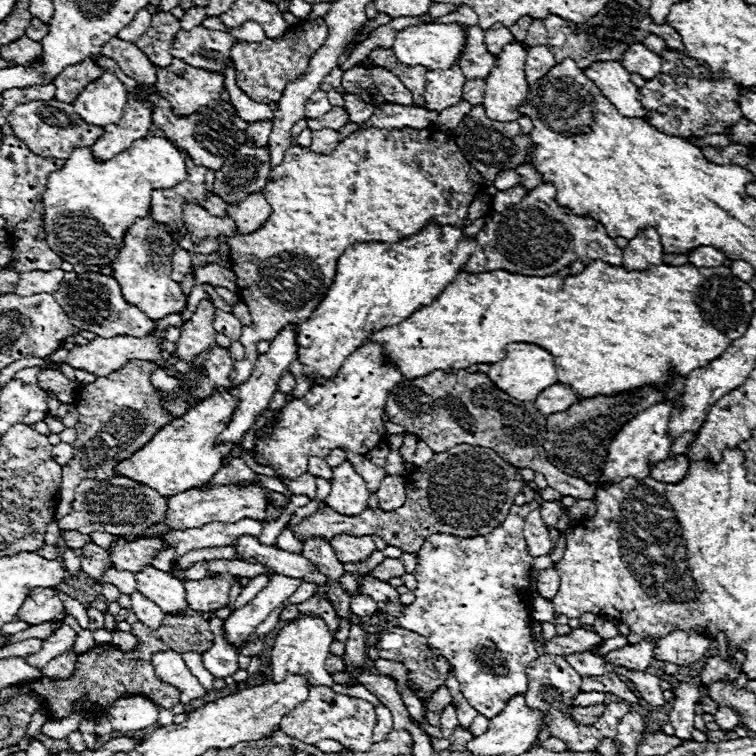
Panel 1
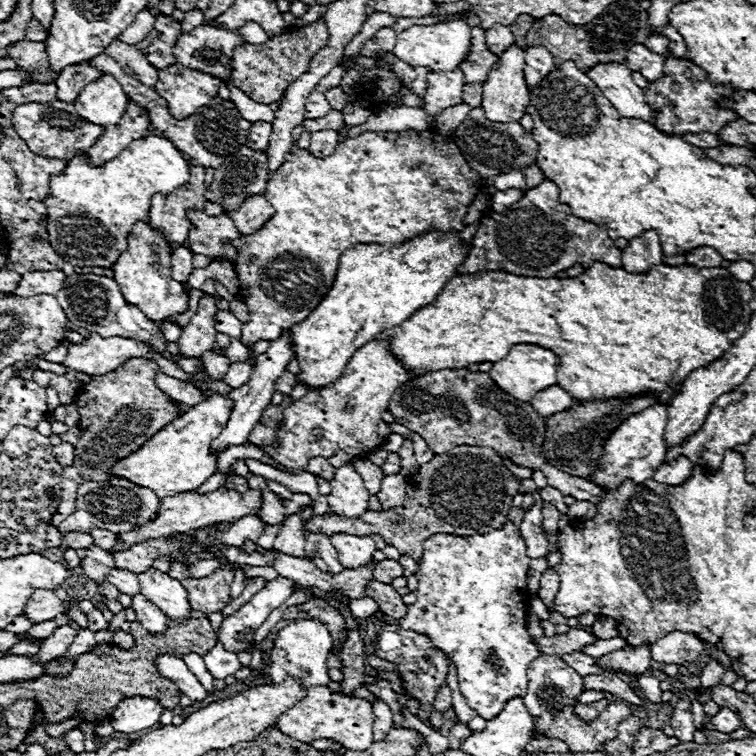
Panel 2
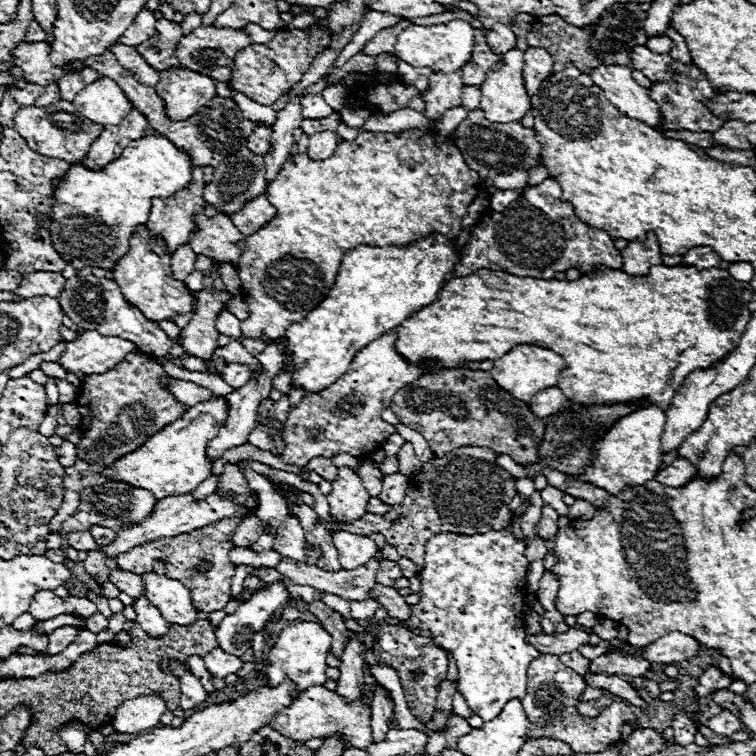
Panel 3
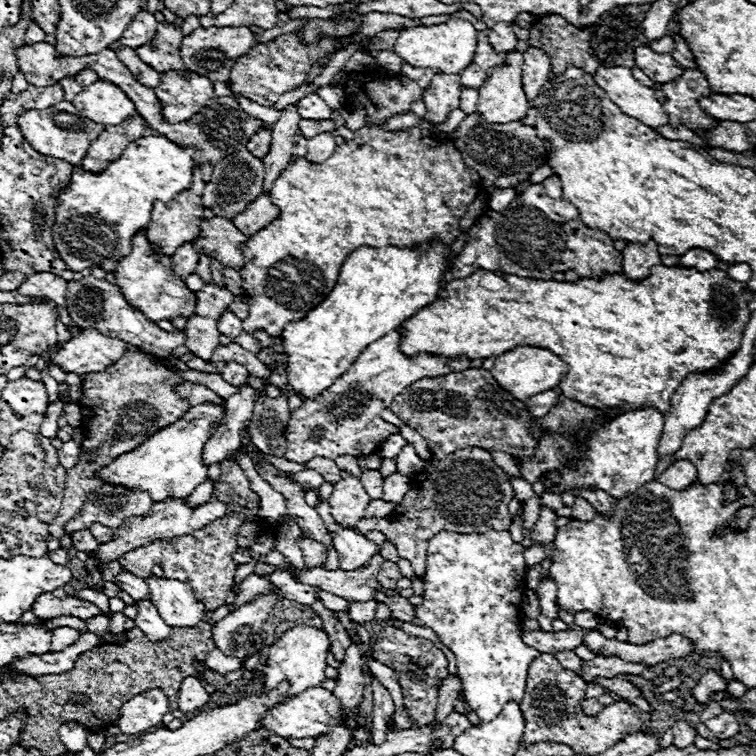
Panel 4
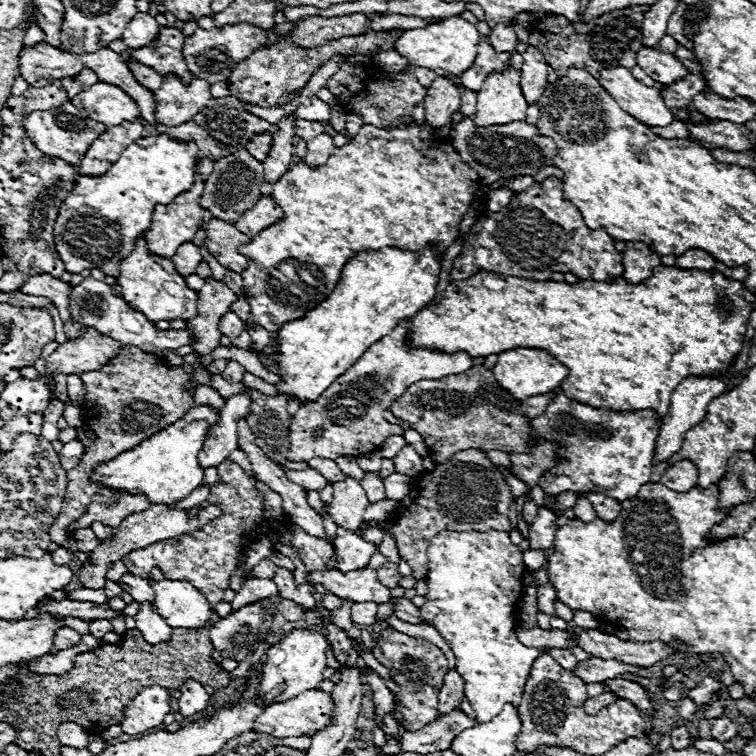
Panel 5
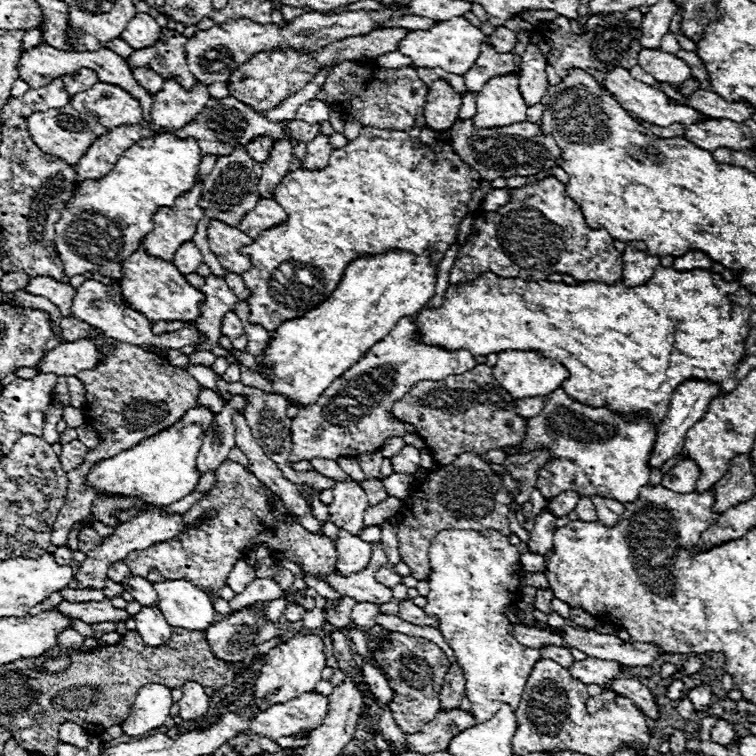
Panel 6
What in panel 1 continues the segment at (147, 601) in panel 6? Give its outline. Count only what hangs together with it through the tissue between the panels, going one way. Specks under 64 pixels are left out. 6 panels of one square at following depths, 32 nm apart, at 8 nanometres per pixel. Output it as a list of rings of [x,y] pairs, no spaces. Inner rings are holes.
[[[108,568],[108,572],[104,572],[98,584],[114,584],[122,594],[132,594],[136,590],[134,574],[128,570],[116,570],[116,568]]]

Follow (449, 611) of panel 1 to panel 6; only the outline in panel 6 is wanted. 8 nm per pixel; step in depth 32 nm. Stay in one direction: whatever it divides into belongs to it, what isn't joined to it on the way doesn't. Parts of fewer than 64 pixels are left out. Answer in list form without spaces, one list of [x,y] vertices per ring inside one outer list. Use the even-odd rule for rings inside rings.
[[[442,530],[432,538],[430,556],[430,592],[424,612],[440,620],[438,630],[456,654],[456,662],[466,678],[466,696],[478,722],[490,720],[502,704],[516,708],[528,674],[540,652],[526,648],[508,632],[506,610],[520,596],[522,562],[520,552],[508,536],[486,530]]]

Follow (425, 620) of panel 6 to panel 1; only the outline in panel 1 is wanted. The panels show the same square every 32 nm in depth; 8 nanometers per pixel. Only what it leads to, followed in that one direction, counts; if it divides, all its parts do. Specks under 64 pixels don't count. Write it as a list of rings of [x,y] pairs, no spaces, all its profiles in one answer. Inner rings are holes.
[[[364,576],[364,584],[360,584],[360,590],[362,590],[362,594],[372,596],[378,602],[378,608],[382,612],[392,614],[392,616],[400,616],[404,606],[398,600],[398,592],[388,582],[376,580],[374,576]]]

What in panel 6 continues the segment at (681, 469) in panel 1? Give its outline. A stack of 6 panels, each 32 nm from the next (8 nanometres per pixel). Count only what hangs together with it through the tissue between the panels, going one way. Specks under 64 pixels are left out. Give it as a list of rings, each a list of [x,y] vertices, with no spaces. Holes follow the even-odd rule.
[[[680,460],[668,474],[662,476],[662,486],[666,486],[668,490],[674,492],[692,492],[696,488],[696,480],[698,480],[700,468],[696,462],[692,460]]]

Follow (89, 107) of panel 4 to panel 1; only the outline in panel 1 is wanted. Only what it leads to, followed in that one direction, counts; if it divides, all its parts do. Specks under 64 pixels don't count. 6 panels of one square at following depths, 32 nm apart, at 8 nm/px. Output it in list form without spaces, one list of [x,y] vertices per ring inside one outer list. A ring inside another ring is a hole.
[[[104,72],[100,80],[94,80],[84,88],[78,98],[72,102],[76,114],[96,126],[106,126],[106,124],[116,124],[126,106],[126,88],[120,84],[114,72]]]

